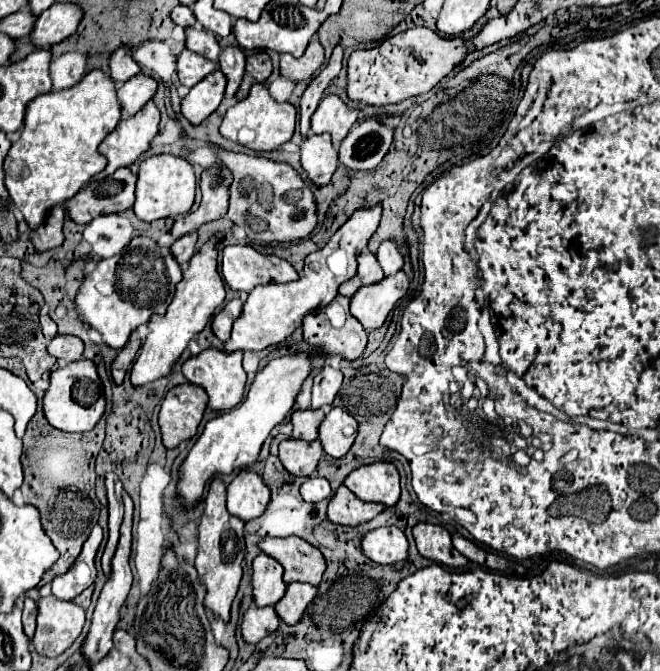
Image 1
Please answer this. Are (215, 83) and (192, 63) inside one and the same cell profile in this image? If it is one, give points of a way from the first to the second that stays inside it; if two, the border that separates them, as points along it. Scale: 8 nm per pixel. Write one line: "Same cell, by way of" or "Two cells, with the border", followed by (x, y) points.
Two cells, with the border (187, 89), (194, 87), (199, 81), (202, 81), (207, 75), (210, 75), (217, 69)

